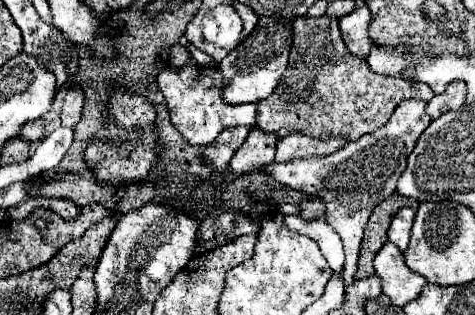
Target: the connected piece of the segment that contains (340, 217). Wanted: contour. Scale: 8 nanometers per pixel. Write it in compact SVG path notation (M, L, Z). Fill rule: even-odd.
M404 100L394 110L392 118L386 126L366 134L354 142L348 142L344 148L336 150L326 158L308 158L308 160L294 160L286 164L268 164L264 172L268 172L280 184L286 184L298 192L308 192L312 196L320 196L326 206L326 222L338 232L344 242L346 264L344 264L344 284L354 282L356 266L358 266L358 250L362 242L362 232L368 222L372 210L386 200L394 190L400 174L406 168L406 160L414 150L418 136L430 124L430 116L426 114L424 100Z

